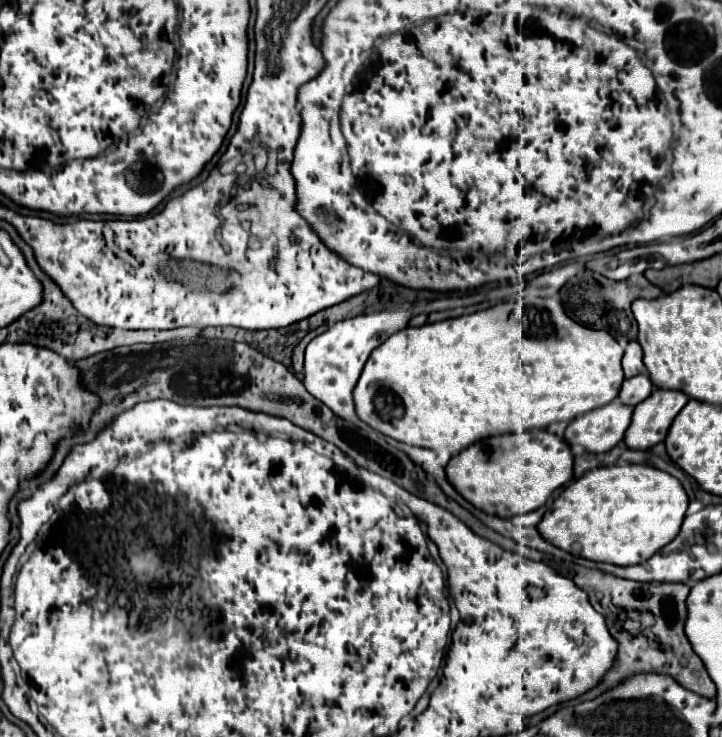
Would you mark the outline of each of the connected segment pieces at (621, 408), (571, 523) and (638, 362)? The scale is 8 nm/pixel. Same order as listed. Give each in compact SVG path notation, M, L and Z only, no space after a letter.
M611 401L605 407L573 419L563 437L569 445L581 445L587 453L611 451L623 439L631 423L631 413L633 407Z
M649 465L601 467L601 469L587 471L581 479L569 483L553 501L551 509L545 511L543 519L537 525L537 531L547 543L575 557L591 559L597 563L603 561L613 565L637 565L647 561L661 547L665 547L669 541L675 539L683 523L687 505L689 505L689 497L683 491L681 483L665 471L659 471Z
M631 341L625 349L623 355L623 371L625 377L633 377L637 373L645 373L645 365L643 365L643 351L641 345L637 341Z

